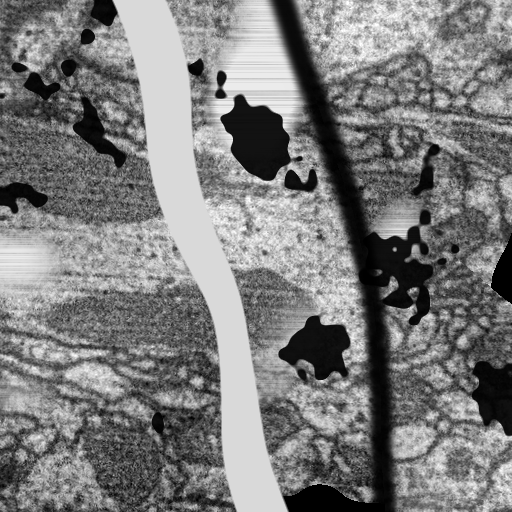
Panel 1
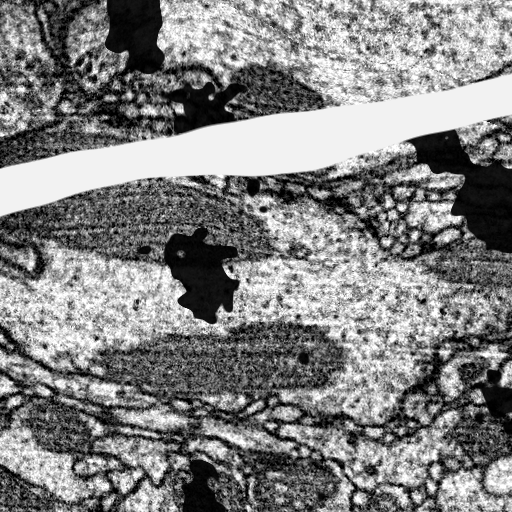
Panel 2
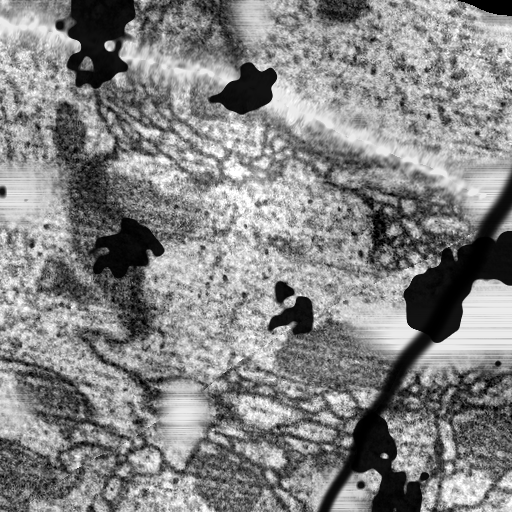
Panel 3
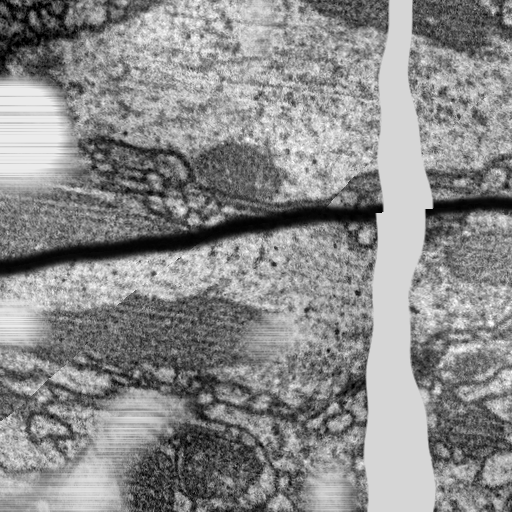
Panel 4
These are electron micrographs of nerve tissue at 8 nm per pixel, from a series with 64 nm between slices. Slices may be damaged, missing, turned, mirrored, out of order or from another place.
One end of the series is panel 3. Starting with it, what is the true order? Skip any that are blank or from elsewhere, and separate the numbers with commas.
3, 1, 2, 4

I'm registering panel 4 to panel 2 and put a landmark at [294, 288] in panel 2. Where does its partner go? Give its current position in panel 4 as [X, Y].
[259, 263]

